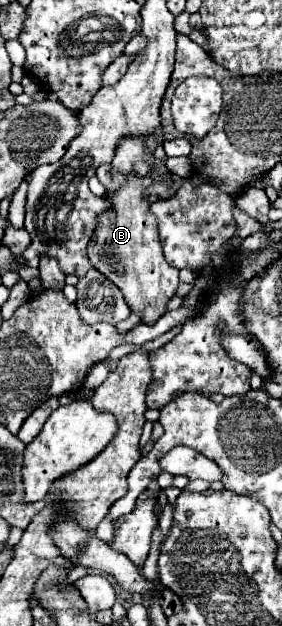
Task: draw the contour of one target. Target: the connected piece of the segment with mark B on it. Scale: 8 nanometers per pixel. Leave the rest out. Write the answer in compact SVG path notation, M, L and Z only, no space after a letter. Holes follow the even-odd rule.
M122 137L122 143L118 143L114 159L112 159L112 171L122 173L126 183L116 191L106 191L106 199L110 201L110 209L98 217L98 229L94 231L94 237L88 245L88 257L94 269L104 273L124 295L128 307L132 311L142 313L142 323L152 325L156 323L164 311L168 299L174 295L178 287L178 269L170 267L164 259L162 245L160 245L158 221L150 213L150 201L144 195L146 187L142 185L144 179L150 179L152 183L172 183L172 173L168 171L166 163L158 157L154 157L154 151L146 145L146 137ZM138 161L146 161L152 165L150 175L138 177L134 173L134 165Z

